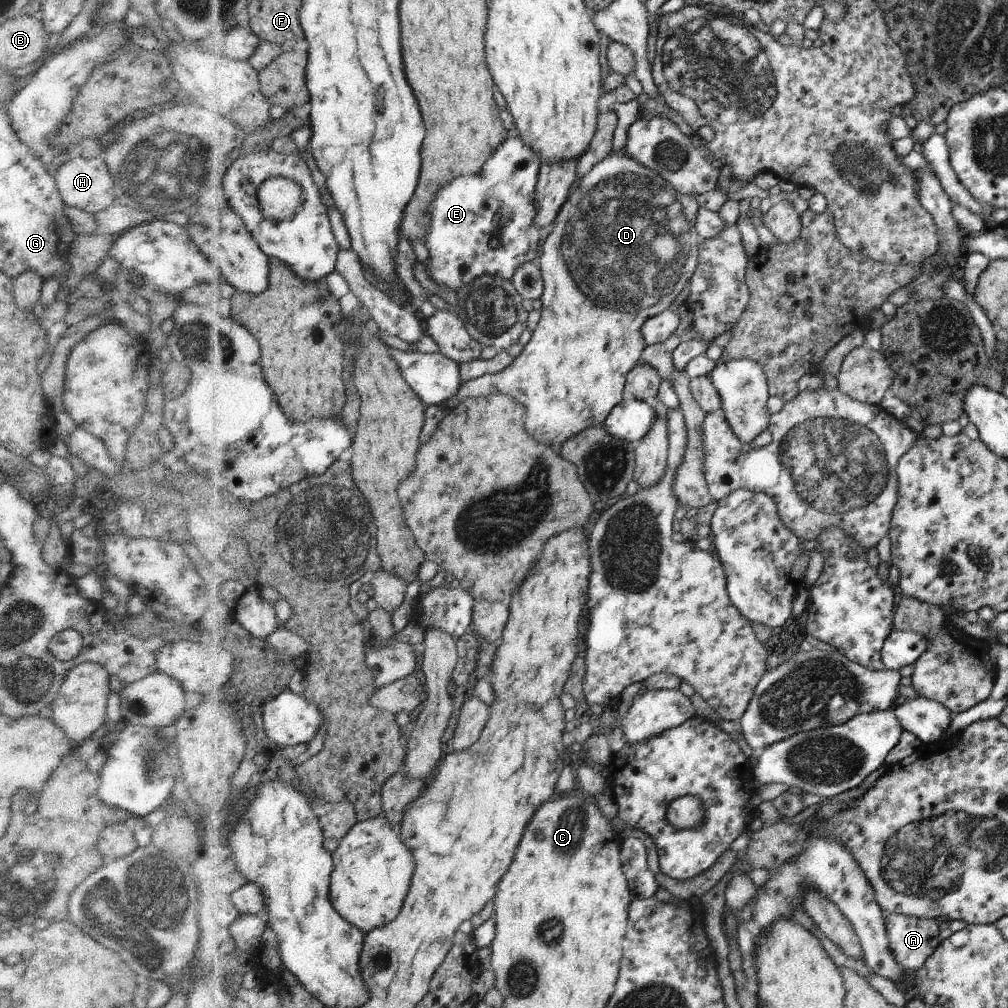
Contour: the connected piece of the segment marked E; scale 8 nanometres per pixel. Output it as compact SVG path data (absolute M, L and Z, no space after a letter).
M513 131L510 138L506 138L504 144L498 144L498 148L494 150L494 160L490 162L490 166L485 163L485 166L482 166L482 169L478 174L473 176L460 176L454 184L450 186L444 186L442 194L436 196L436 200L432 202L432 208L430 208L430 213L427 217L432 219L432 224L430 224L430 234L426 236L426 245L428 250L428 272L430 277L440 285L446 285L451 290L458 291L461 287L464 287L466 284L470 284L474 278L479 276L498 276L502 280L512 280L512 274L524 264L524 262L534 262L538 260L539 255L541 254L541 247L538 244L540 240L540 226L536 226L538 208L537 208L537 186L538 178L541 174L541 165L542 160L538 158L538 154L534 152L532 146L526 146L526 142L518 136L517 131Z

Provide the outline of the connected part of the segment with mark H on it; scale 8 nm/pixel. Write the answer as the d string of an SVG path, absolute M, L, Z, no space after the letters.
M73 155L68 162L60 165L54 176L55 184L65 205L76 207L94 215L115 202L112 190L115 185L108 171L108 166L101 156L90 159Z

